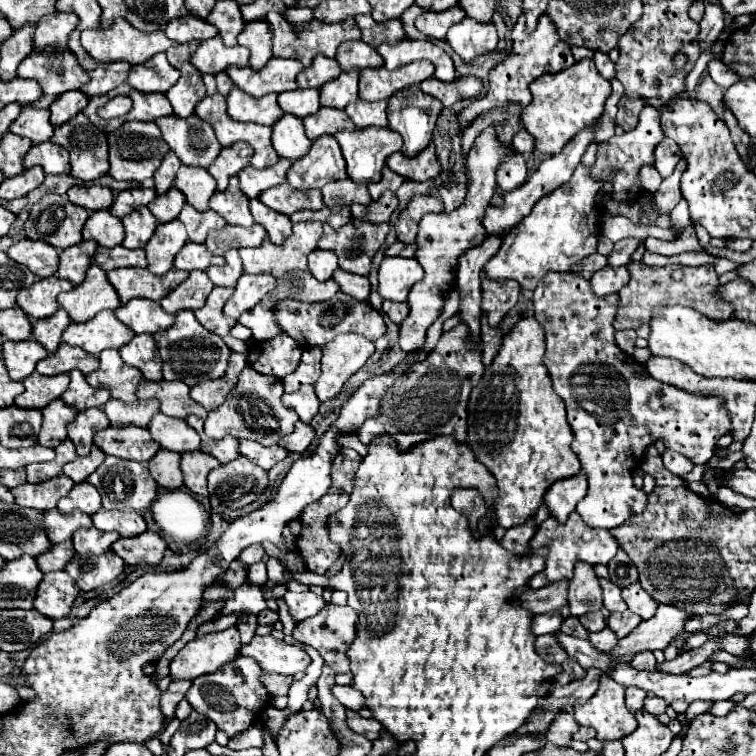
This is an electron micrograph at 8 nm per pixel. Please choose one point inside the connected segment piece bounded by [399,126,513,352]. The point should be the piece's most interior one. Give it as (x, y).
(442, 238)

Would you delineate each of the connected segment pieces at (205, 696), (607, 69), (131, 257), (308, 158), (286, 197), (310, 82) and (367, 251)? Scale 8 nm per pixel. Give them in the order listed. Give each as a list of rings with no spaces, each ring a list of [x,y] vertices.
[[[237,656],[229,666],[225,666],[225,670],[219,670],[217,674],[205,674],[205,678],[195,678],[185,698],[193,710],[211,718],[219,730],[233,738],[257,722],[263,706],[267,706],[267,698],[271,698],[269,690],[261,682],[261,672],[263,670],[257,666],[257,662],[253,662],[253,658]]]
[[[597,50],[597,52],[595,52],[595,56],[593,56],[593,60],[595,60],[595,66],[597,66],[597,70],[599,70],[599,74],[601,74],[603,78],[611,80],[611,78],[615,76],[615,64],[611,62],[609,54],[605,54],[605,52]]]
[[[115,246],[111,250],[105,250],[107,258],[101,262],[103,270],[109,270],[109,266],[123,266],[123,268],[131,268],[131,266],[139,266],[139,268],[147,268],[147,258],[143,250],[129,250],[125,246]]]
[[[321,136],[313,142],[309,154],[291,164],[287,182],[297,190],[323,188],[329,182],[345,180],[345,160],[333,136]]]
[[[287,182],[275,186],[273,190],[265,190],[265,194],[261,194],[261,202],[285,216],[291,216],[299,210],[323,208],[323,196],[319,190],[313,190],[313,194],[297,194],[297,190],[289,190]]]
[[[315,58],[313,66],[303,68],[297,76],[299,88],[321,88],[325,82],[331,82],[341,74],[341,68],[337,66],[337,60],[329,58]]]
[[[349,222],[341,230],[323,226],[323,236],[317,246],[333,250],[339,256],[339,266],[343,270],[369,276],[373,256],[385,244],[387,234],[389,224],[369,226],[369,222]]]

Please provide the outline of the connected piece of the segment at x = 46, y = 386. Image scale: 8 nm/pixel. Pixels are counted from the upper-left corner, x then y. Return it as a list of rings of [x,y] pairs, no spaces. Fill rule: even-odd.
[[[31,374],[23,380],[25,392],[15,398],[15,406],[19,408],[45,408],[51,400],[59,398],[69,386],[69,374],[57,376],[41,376]]]

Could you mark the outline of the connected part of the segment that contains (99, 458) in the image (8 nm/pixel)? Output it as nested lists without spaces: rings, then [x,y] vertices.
[[[93,446],[93,450],[91,450],[89,456],[77,458],[77,460],[65,464],[65,466],[63,466],[63,474],[69,476],[75,484],[79,484],[79,482],[87,480],[87,476],[93,474],[103,460],[105,460],[105,454],[103,454],[97,446]]]

